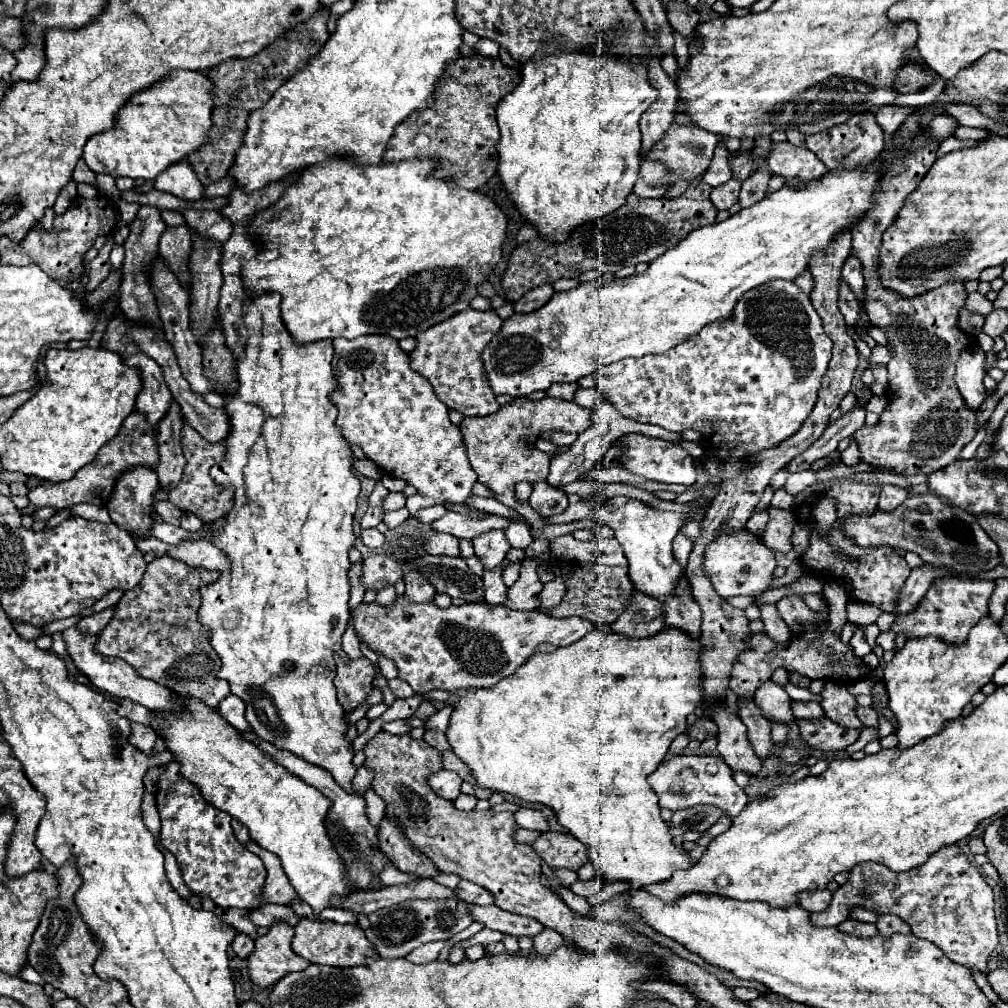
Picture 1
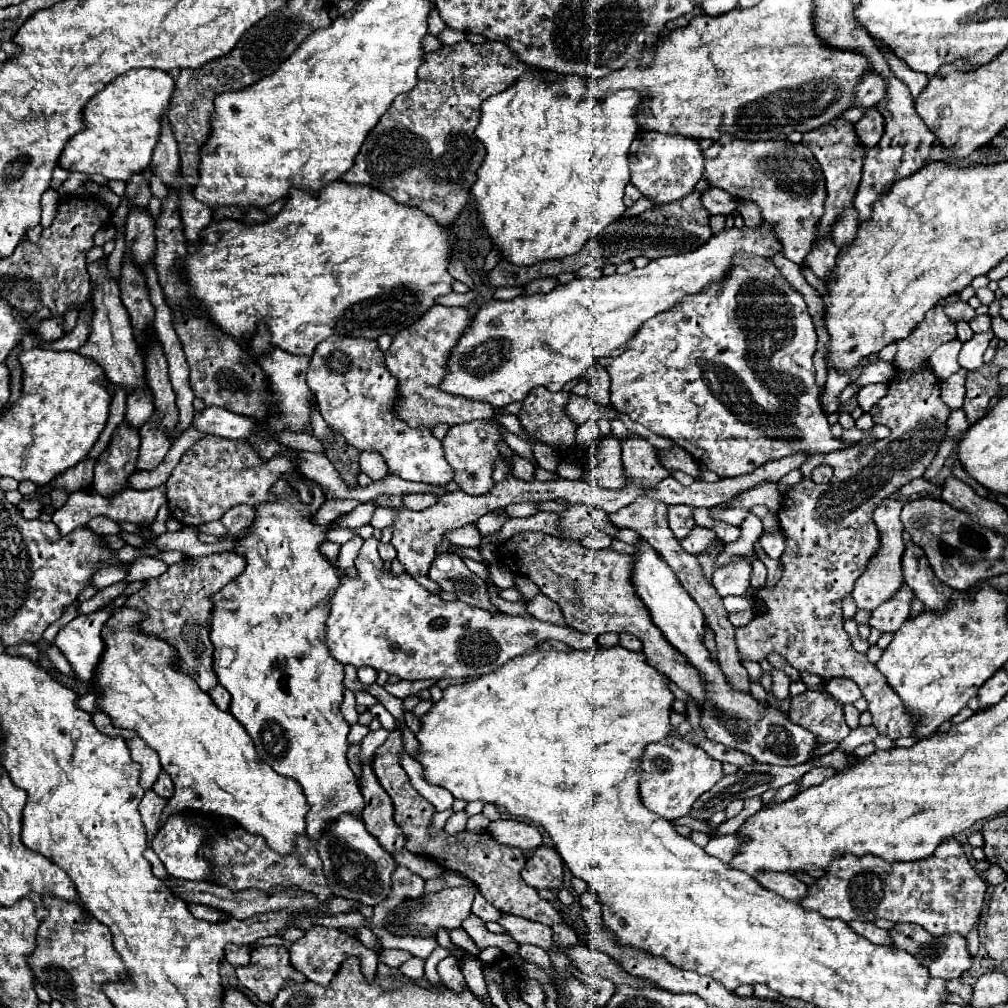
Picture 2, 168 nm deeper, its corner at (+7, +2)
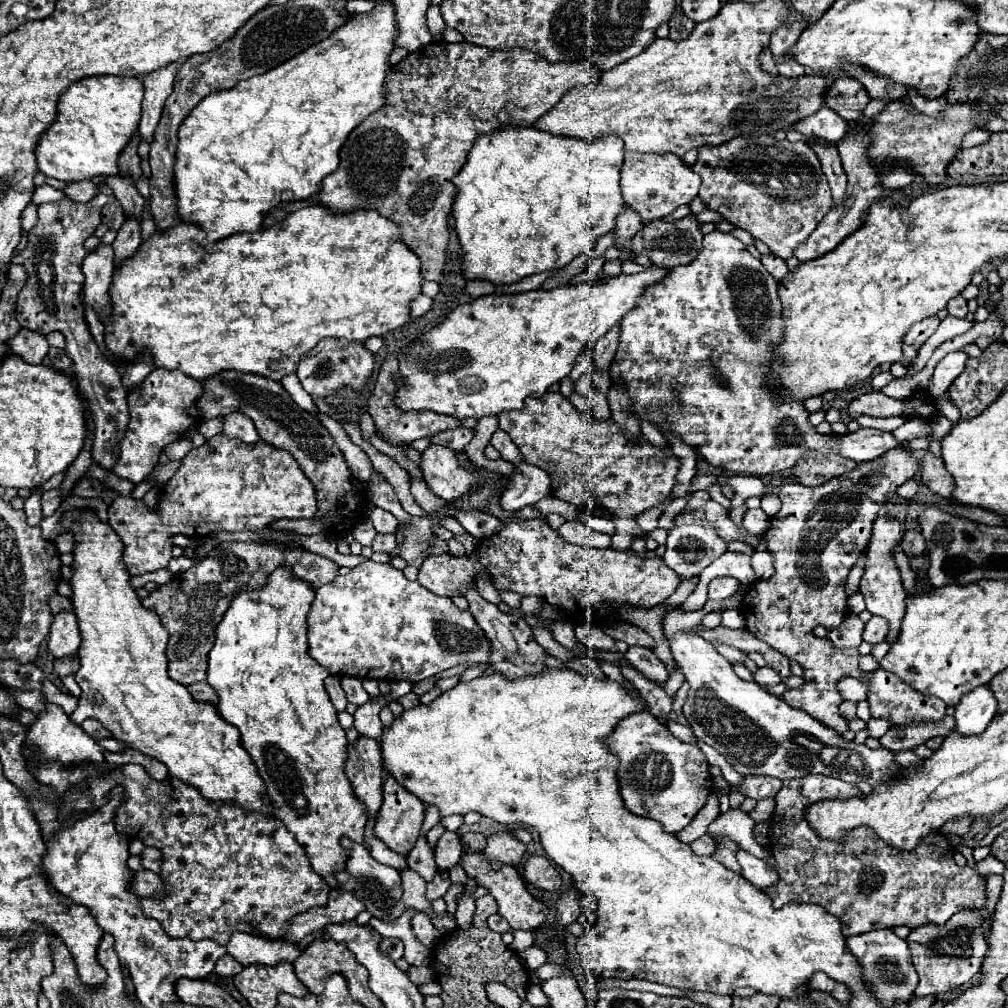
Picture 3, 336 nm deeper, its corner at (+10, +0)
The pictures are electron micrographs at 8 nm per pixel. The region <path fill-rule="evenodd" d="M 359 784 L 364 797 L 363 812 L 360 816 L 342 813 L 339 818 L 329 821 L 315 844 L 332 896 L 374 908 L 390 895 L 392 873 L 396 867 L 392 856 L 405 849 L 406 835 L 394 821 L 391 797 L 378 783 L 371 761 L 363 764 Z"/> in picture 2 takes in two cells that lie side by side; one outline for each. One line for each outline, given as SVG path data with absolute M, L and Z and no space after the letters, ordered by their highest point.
M371 761L363 764L359 784L364 797L364 808L360 817L365 828L391 856L403 851L406 845L406 835L402 833L401 826L394 821L391 797L378 783L371 768Z
M342 813L339 818L328 822L315 844L332 896L361 902L374 908L390 895L392 873L396 867L395 858L367 831L362 817Z

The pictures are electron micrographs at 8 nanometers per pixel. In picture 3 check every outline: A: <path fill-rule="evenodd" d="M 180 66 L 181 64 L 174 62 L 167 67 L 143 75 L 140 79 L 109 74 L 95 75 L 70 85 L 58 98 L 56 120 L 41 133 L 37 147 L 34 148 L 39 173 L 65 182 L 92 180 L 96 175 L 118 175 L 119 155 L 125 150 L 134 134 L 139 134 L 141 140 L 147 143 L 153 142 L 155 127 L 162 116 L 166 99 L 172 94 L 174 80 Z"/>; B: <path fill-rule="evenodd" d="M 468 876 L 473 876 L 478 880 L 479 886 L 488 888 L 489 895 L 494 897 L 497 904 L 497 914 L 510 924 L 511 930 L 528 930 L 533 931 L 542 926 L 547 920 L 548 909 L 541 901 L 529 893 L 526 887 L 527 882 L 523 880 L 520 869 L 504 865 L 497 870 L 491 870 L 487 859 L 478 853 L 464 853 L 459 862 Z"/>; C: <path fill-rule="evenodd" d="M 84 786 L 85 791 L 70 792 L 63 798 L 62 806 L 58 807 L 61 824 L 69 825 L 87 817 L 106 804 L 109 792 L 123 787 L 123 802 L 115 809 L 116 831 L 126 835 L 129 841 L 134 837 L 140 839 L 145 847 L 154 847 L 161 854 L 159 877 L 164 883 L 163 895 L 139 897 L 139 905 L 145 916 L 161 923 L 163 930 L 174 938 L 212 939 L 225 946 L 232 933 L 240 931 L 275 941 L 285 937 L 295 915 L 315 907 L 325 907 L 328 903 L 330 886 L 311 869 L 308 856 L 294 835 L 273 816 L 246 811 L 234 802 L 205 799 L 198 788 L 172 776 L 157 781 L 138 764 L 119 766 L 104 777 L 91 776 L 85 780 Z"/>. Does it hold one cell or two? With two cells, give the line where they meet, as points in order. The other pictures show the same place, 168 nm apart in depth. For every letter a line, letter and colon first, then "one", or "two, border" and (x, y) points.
A: two, border (140, 78), (143, 85), (143, 96), (136, 132)
B: one
C: one

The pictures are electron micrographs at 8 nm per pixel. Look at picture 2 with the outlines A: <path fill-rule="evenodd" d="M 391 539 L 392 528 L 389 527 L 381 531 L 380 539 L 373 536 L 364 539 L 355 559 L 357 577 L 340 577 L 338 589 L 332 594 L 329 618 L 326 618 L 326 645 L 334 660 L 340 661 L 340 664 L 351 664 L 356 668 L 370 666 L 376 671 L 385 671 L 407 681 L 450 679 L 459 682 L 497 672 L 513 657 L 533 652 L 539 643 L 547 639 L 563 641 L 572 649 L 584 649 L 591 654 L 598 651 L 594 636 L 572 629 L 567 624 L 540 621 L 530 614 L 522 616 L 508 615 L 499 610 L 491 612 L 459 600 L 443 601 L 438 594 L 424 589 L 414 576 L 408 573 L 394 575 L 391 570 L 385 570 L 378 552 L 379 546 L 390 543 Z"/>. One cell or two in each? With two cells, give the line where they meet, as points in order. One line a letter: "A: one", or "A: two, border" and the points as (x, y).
A: one

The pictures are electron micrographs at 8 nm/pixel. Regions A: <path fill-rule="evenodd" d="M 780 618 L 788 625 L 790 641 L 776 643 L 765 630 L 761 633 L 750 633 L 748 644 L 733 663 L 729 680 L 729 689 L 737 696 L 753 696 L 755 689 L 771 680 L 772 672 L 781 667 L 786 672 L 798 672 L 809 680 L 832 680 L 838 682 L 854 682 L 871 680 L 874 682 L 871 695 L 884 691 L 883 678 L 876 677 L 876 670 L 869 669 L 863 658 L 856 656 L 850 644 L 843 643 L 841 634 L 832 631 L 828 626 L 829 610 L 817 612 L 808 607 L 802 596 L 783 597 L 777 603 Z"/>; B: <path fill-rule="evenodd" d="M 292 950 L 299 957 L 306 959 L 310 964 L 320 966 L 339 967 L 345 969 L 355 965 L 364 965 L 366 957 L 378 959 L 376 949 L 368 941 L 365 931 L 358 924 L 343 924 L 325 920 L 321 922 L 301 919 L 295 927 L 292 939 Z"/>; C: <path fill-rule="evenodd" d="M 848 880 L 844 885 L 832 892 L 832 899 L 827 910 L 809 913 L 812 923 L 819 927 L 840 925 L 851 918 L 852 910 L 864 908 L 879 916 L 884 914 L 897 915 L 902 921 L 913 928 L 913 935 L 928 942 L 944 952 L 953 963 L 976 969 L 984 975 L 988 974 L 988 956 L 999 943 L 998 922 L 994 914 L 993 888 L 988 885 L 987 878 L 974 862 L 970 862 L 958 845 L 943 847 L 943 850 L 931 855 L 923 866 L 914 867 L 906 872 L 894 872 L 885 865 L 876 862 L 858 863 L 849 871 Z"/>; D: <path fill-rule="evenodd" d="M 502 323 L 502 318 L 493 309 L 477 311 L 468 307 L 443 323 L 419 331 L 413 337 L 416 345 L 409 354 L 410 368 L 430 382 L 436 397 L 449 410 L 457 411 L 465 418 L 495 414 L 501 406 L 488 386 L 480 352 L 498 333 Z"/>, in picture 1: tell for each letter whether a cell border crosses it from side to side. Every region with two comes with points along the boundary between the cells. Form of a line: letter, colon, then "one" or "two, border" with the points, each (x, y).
A: one
B: one
C: one
D: one

